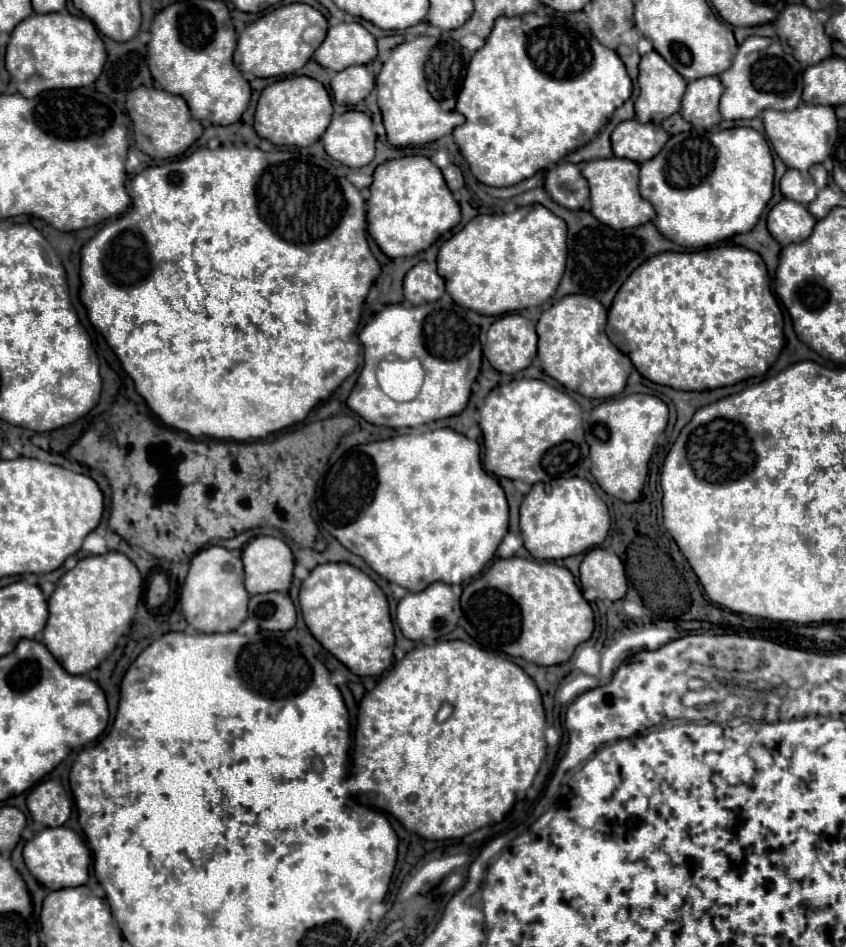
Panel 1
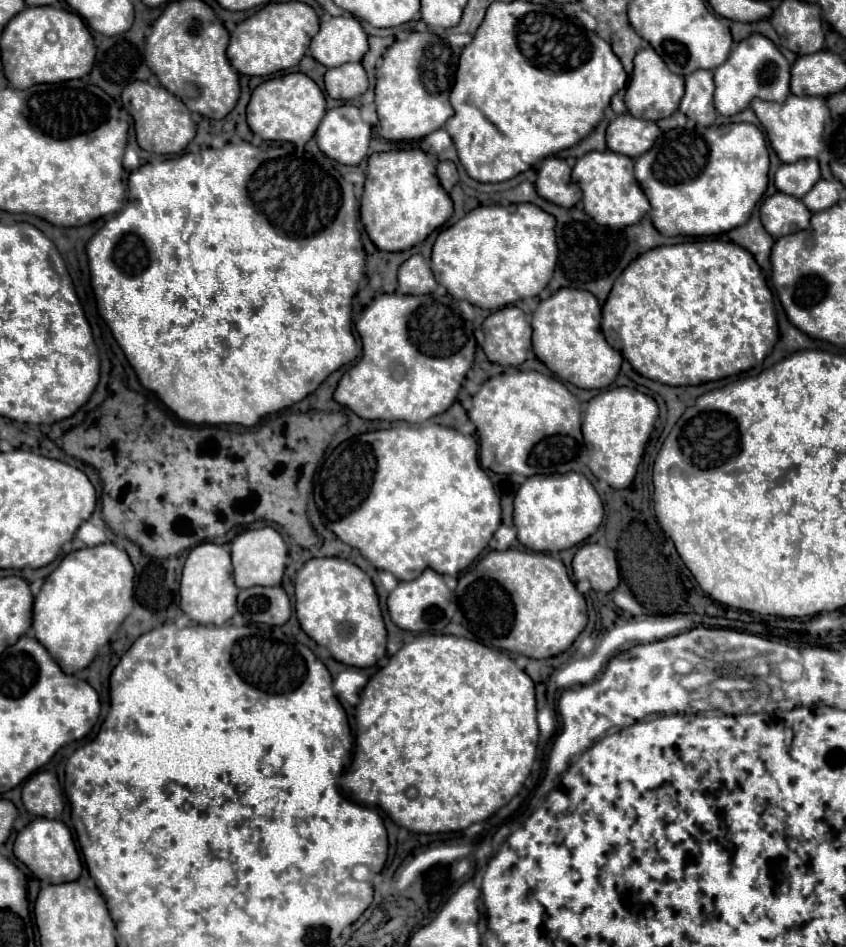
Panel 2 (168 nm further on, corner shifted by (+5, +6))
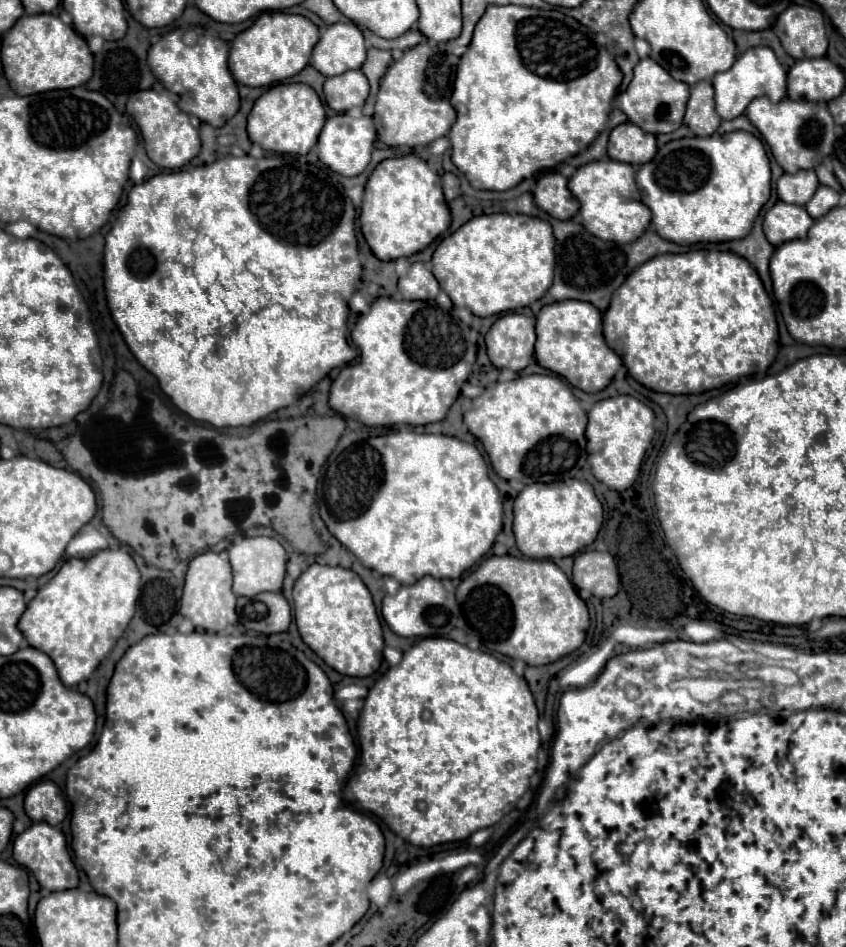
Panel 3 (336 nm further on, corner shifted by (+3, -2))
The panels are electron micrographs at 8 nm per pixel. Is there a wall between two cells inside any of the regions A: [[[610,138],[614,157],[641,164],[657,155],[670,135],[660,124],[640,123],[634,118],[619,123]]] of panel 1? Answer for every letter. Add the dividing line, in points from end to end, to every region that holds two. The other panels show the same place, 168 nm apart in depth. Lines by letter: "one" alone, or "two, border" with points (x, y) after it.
A: one

